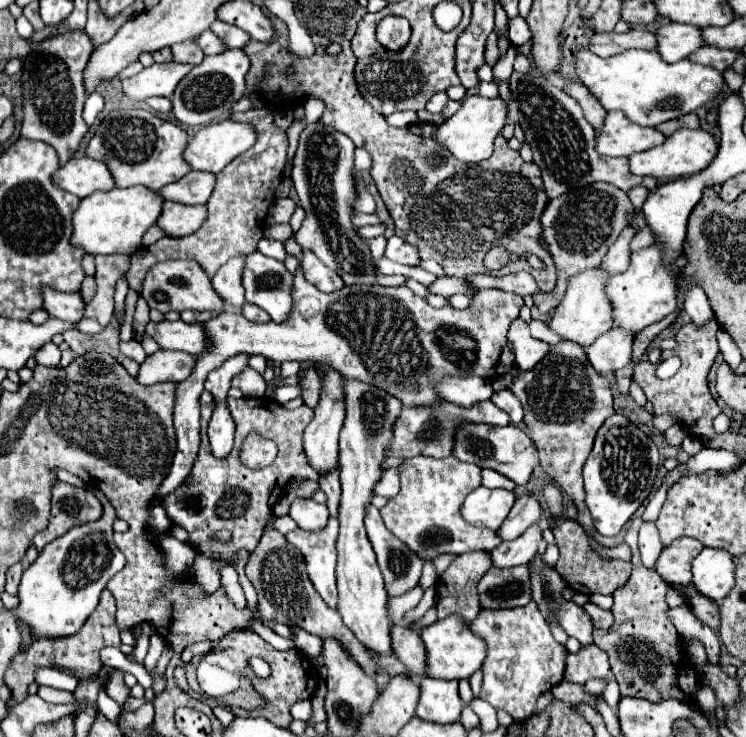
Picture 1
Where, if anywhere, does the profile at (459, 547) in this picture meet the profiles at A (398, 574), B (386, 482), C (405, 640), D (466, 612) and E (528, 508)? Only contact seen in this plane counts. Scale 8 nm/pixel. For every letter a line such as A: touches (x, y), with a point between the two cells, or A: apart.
A: touches (398, 538)
B: touches (399, 483)
C: apart
D: touches (472, 550)
E: touches (498, 536)

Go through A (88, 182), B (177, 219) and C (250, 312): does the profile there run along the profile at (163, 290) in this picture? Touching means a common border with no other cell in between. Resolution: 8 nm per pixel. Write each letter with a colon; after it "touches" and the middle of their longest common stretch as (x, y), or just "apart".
A: apart
B: apart
C: apart

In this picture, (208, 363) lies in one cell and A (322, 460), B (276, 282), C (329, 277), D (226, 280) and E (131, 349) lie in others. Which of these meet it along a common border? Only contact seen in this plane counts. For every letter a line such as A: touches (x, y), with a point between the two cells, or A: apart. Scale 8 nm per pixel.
A: touches (336, 370)
B: touches (291, 302)
C: touches (315, 285)
D: touches (232, 309)
E: apart

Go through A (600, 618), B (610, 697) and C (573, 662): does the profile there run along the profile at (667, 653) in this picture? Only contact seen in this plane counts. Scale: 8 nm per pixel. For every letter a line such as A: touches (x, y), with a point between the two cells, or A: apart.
A: touches (610, 626)
B: touches (617, 685)
C: touches (606, 653)

